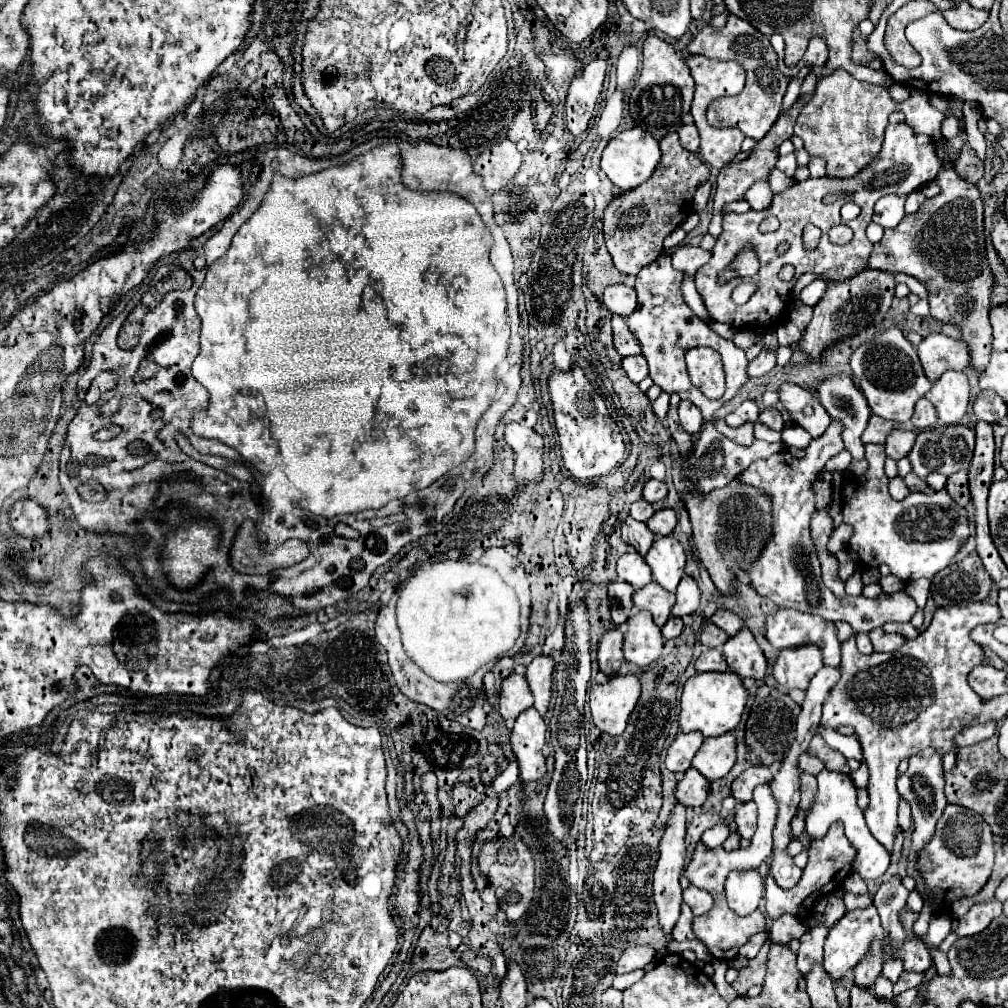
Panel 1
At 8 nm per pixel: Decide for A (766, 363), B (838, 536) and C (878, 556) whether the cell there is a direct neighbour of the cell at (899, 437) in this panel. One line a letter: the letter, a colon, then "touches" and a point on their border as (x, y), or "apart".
A: apart
B: apart
C: touches (884, 450)

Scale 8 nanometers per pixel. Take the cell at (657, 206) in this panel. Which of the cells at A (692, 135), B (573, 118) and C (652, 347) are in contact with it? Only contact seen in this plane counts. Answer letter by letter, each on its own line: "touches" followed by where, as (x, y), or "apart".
A: touches (683, 147)
B: apart
C: touches (649, 263)

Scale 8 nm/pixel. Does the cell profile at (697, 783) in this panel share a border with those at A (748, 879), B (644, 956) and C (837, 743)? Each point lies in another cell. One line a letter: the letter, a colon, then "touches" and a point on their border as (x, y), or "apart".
A: apart
B: apart
C: apart

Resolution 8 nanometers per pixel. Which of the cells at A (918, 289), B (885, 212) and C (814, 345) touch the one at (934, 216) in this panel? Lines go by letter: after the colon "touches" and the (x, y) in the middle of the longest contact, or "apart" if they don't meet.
A: touches (917, 280)
B: touches (896, 224)
C: touches (879, 270)

